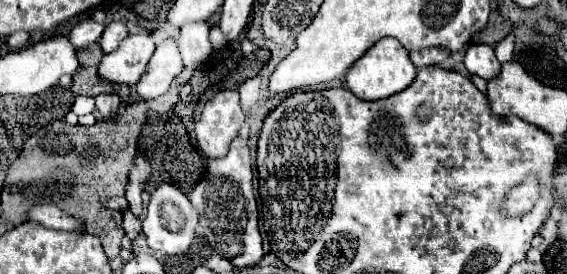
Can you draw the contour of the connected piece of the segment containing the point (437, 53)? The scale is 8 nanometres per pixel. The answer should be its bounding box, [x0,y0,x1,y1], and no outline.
[410,48,450,68]

